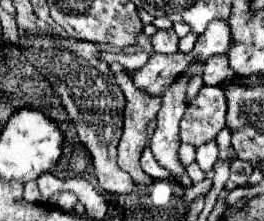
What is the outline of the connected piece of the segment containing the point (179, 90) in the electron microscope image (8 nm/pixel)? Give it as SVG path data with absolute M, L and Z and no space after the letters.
M193 63L185 77L179 77L163 95L163 105L157 115L157 131L151 139L151 151L155 155L155 161L171 171L171 179L181 183L181 177L185 173L185 167L181 165L177 151L179 151L179 121L185 113L185 91L187 81L195 73L195 69L201 67L199 63Z

